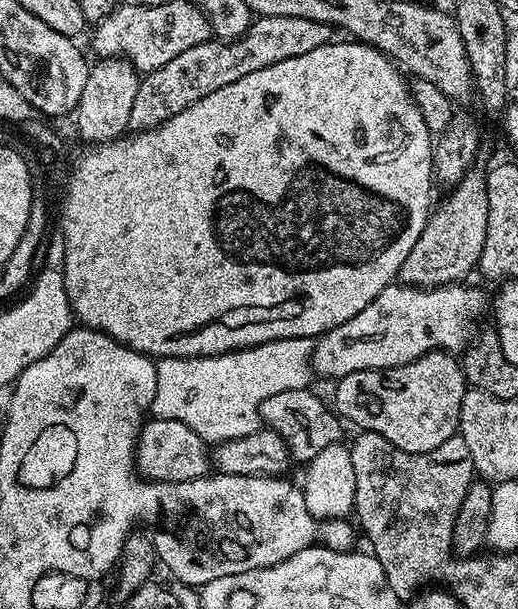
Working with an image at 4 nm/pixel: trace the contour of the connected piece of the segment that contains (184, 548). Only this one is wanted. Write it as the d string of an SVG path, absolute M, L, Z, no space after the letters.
M210 473L203 479L193 479L189 483L161 483L159 489L159 497L161 497L161 505L163 505L163 513L159 513L155 517L152 526L157 532L152 532L153 548L157 551L157 558L162 568L166 567L174 576L176 582L184 583L186 587L199 589L207 581L215 581L215 577L231 577L231 573L247 573L251 569L263 569L264 567L274 567L283 561L287 561L287 557L291 557L295 553L299 553L303 549L314 546L318 542L317 527L319 521L311 513L311 509L307 509L307 501L305 500L304 490L300 486L297 487L289 480L289 477L270 477L268 475L222 475L220 473Z

